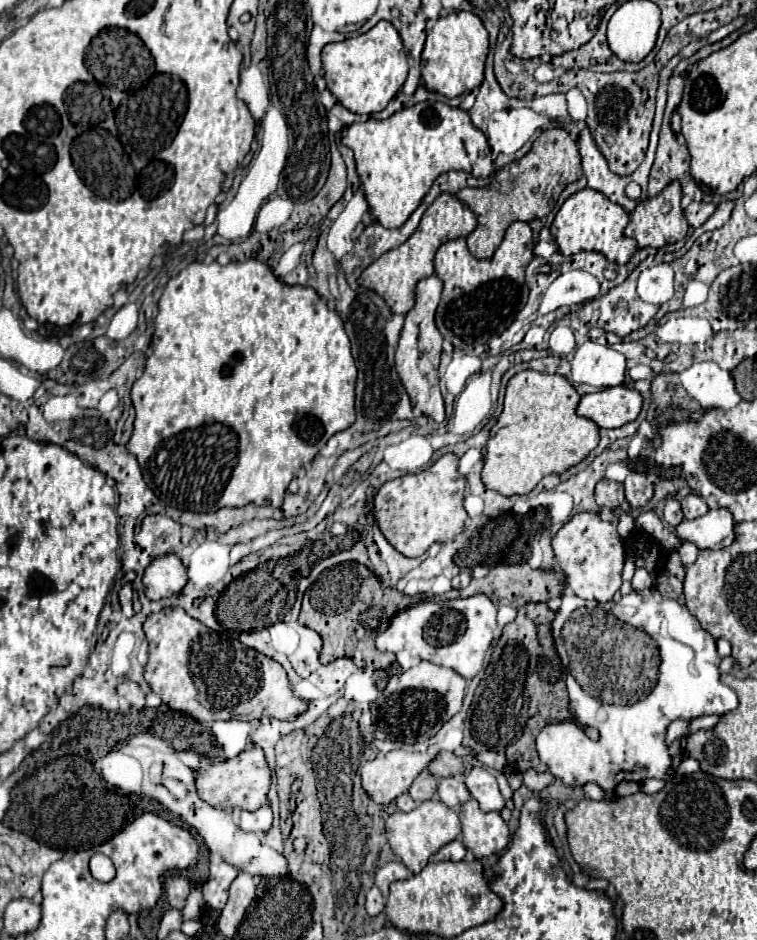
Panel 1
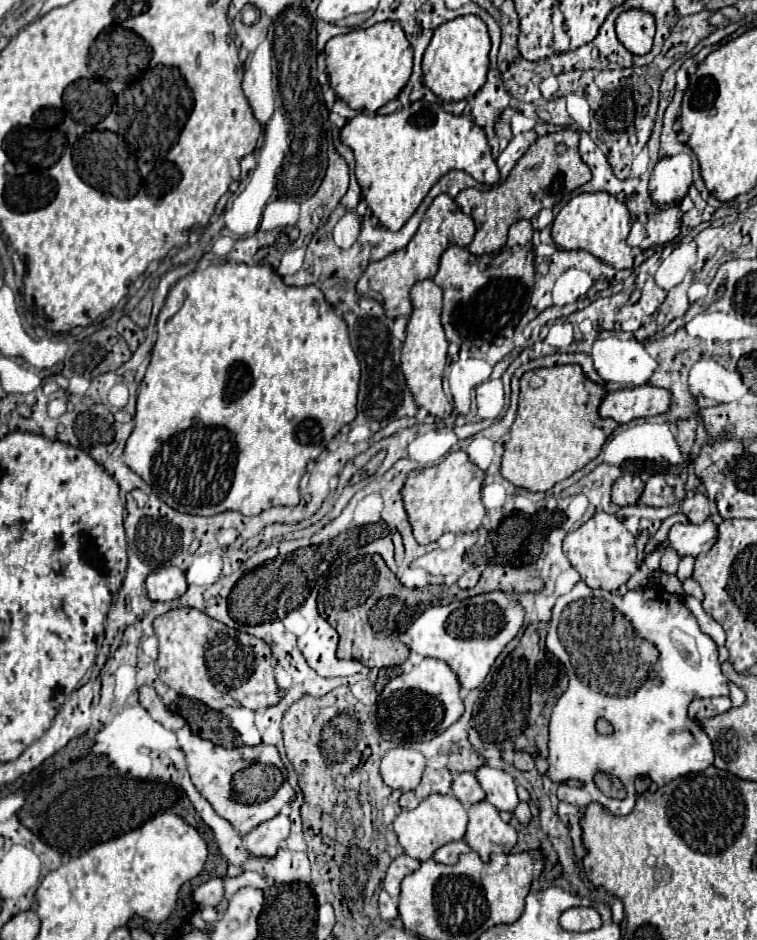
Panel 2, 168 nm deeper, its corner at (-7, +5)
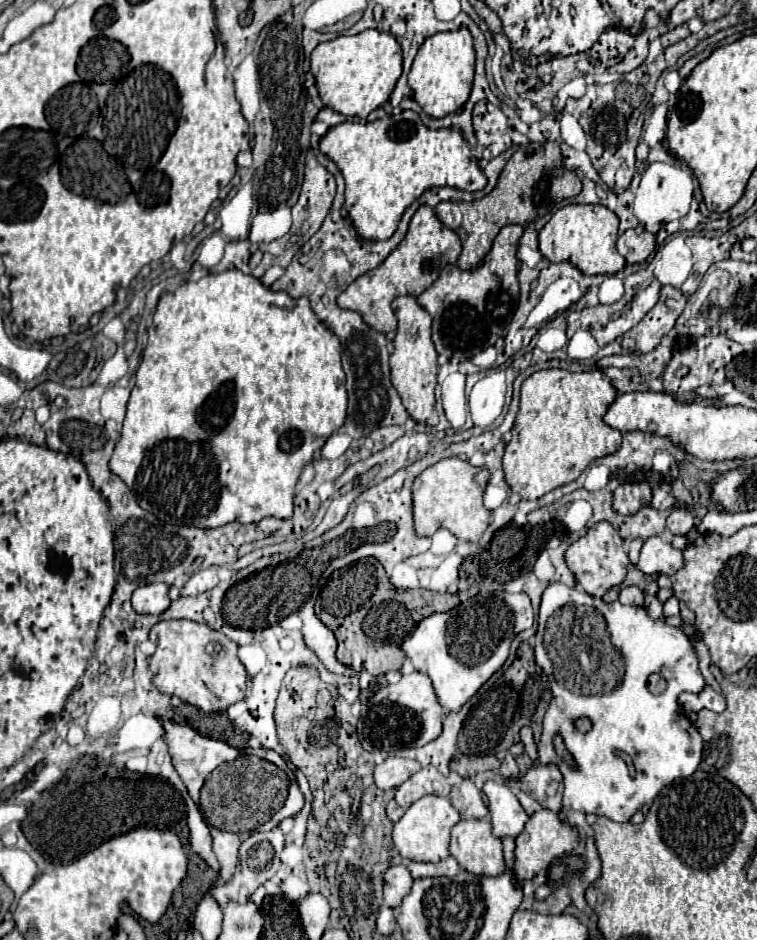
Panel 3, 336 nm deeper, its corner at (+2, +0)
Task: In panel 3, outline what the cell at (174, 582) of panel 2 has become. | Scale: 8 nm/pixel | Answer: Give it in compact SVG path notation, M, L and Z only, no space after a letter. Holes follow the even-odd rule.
M150 583L142 585L132 595L132 607L136 613L154 613L160 615L170 607L168 585L166 583Z

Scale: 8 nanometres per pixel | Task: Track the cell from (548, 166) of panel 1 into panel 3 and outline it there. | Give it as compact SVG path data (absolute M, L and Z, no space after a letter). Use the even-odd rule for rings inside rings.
M558 141L528 143L528 145L520 145L518 151L510 157L510 163L506 163L502 175L498 177L498 185L492 189L488 197L470 203L442 201L436 205L434 211L438 219L446 227L456 231L462 239L462 253L458 257L458 267L472 269L490 253L492 243L504 225L510 223L524 225L530 219L544 217L562 199L576 197L580 189L582 189L582 181L578 179L578 175L574 175L574 171L566 169L562 163Z

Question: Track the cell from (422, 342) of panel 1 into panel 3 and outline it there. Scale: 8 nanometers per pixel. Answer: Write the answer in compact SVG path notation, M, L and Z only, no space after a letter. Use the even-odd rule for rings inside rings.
M402 295L392 301L392 309L398 317L398 329L394 337L394 353L390 355L390 371L392 371L392 385L396 387L398 395L410 417L418 423L438 425L438 415L434 409L434 387L436 387L438 371L438 353L430 339L430 313L418 305L414 295Z

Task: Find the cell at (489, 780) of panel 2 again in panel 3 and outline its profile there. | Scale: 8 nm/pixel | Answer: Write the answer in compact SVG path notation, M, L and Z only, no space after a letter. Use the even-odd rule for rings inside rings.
M488 779L482 785L482 793L488 797L488 809L490 809L490 817L492 817L492 833L498 839L502 839L506 835L516 837L524 829L528 815L520 807L512 789L508 785L504 785L502 781Z

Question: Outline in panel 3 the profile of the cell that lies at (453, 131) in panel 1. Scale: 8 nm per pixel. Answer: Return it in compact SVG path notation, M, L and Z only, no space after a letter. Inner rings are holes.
M402 111L398 117L370 123L344 121L320 139L320 151L342 171L346 181L344 207L354 229L364 239L390 239L402 213L430 187L448 185L464 191L480 191L488 183L460 131L428 129L414 111Z

